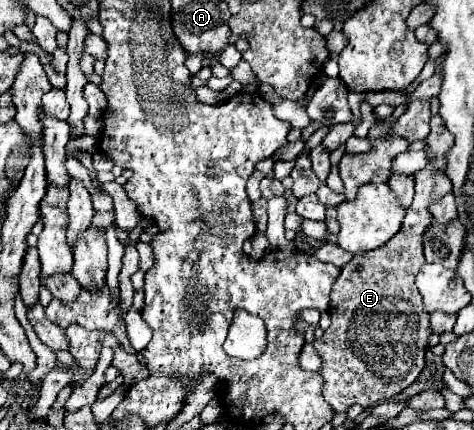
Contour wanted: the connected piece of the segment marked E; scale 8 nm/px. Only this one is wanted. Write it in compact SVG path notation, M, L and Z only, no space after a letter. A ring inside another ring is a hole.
M427 162L423 170L417 170L413 174L413 180L415 180L415 198L411 208L407 210L401 230L381 248L353 254L353 260L341 268L341 274L331 290L331 306L329 306L331 326L319 340L313 342L313 346L323 358L323 368L319 370L319 374L325 378L323 396L331 404L335 414L347 412L347 408L353 404L361 404L363 408L377 406L381 404L381 400L389 400L401 390L405 390L409 384L413 384L419 372L423 370L427 338L431 330L429 330L429 316L421 306L421 294L415 286L415 276L425 264L421 236L433 218L427 206L431 204L431 200L451 190L451 180L443 174L443 170L435 170L431 162Z

